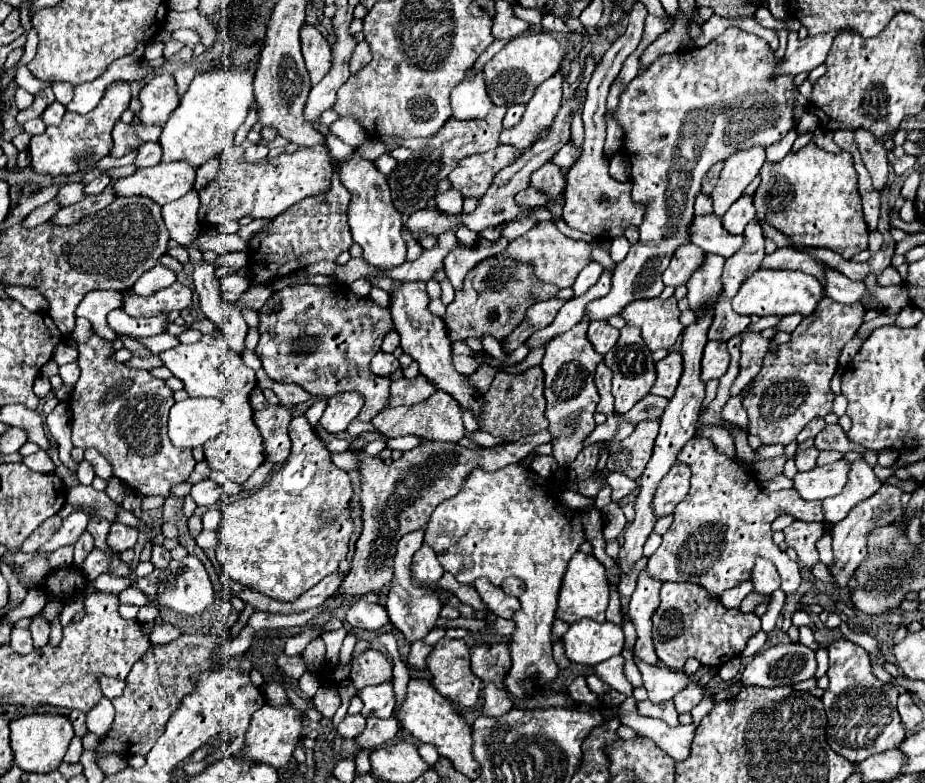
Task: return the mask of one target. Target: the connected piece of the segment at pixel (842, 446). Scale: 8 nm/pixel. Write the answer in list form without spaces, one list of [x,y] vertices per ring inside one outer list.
[[[839,424],[825,426],[817,436],[815,436],[815,448],[817,450],[837,450],[841,454],[856,451],[864,454],[867,448],[858,444],[847,444],[847,434]]]

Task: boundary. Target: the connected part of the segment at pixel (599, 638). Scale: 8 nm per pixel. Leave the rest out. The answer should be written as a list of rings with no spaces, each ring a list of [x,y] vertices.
[[[579,620],[571,624],[569,632],[563,634],[565,654],[571,662],[595,666],[611,656],[621,654],[623,650],[623,630],[613,622],[595,622],[595,620]]]

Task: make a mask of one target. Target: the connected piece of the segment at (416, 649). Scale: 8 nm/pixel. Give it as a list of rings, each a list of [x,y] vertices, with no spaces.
[[[421,640],[413,642],[413,644],[411,644],[411,652],[409,652],[407,664],[413,666],[413,668],[417,668],[417,670],[423,670],[423,668],[425,668],[425,658],[427,658],[427,654],[431,652],[431,648],[433,648],[433,646],[423,644]]]

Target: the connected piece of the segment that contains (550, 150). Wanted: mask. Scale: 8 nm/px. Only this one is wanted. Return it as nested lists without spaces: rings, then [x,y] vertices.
[[[571,98],[567,104],[563,104],[561,106],[561,110],[557,112],[557,116],[555,116],[555,120],[553,120],[553,124],[551,124],[551,136],[547,136],[547,140],[539,140],[539,142],[535,142],[515,164],[511,164],[511,166],[507,166],[507,168],[503,168],[501,172],[499,172],[499,176],[495,176],[495,180],[493,180],[493,184],[491,184],[491,188],[487,190],[487,194],[479,200],[479,206],[475,208],[475,212],[473,214],[469,214],[469,216],[465,216],[465,214],[461,214],[461,220],[463,220],[463,224],[465,226],[469,226],[469,230],[473,230],[473,232],[483,232],[483,230],[487,230],[487,228],[497,228],[499,224],[503,224],[505,220],[511,220],[511,218],[517,218],[517,216],[525,216],[525,217],[533,217],[539,221],[551,221],[558,226],[558,229],[567,237],[573,238],[574,240],[584,240],[588,243],[597,243],[596,239],[588,234],[583,234],[578,230],[571,229],[565,223],[562,218],[554,218],[553,214],[545,207],[521,207],[515,204],[515,200],[513,200],[513,196],[517,194],[517,192],[521,192],[521,188],[527,188],[527,180],[529,180],[529,176],[531,176],[531,172],[535,172],[539,166],[543,166],[557,150],[561,150],[561,146],[565,146],[567,142],[563,140],[563,136],[567,136],[569,134],[569,122],[571,122],[571,114],[573,114],[573,110],[577,108],[577,104],[575,104],[575,98]]]

